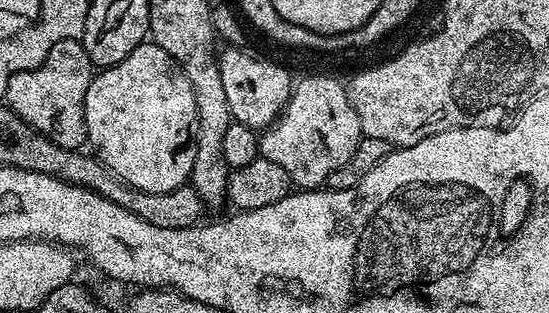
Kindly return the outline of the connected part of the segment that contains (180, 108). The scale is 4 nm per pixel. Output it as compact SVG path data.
M152 40L140 42L130 54L123 56L123 60L119 60L119 64L106 66L100 72L94 73L93 83L87 88L85 97L85 127L87 128L88 145L94 146L92 149L99 161L127 184L131 184L135 188L143 188L143 192L171 192L175 188L186 185L193 177L195 140L197 139L195 92L191 92L191 84L187 80L187 76L183 76L183 72L175 64L175 60L171 60L171 56L167 56L167 52L163 52L163 48L159 48Z

